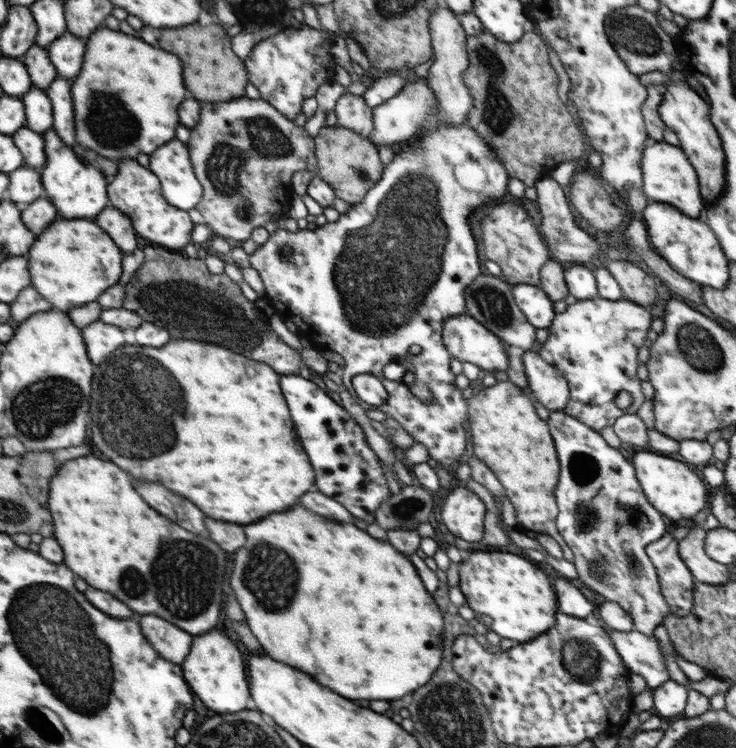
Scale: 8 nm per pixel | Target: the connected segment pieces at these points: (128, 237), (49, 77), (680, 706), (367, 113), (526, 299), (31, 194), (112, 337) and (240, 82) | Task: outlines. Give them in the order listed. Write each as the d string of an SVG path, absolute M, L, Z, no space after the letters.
M107 208L105 212L101 212L97 224L101 224L101 228L105 228L105 232L109 232L109 236L113 236L117 244L121 244L121 248L125 248L125 254L142 248L143 242L139 242L141 237L137 236L131 217L125 216L117 208Z
M35 44L24 54L23 60L28 65L29 74L33 80L33 87L47 90L51 83L59 76L57 66L49 58L49 50L45 46Z
M667 680L658 688L653 689L651 712L658 717L675 717L684 710L686 696L686 689L683 686Z
M344 92L334 106L336 126L351 129L361 136L367 136L373 129L372 108L363 102L362 96Z
M516 284L511 287L512 298L515 305L523 313L527 322L535 328L551 326L553 310L550 298L538 286L532 284Z
M23 166L8 176L10 186L7 195L15 205L26 208L38 199L48 197L43 187L41 170Z
M101 319L91 323L89 328L83 328L85 344L88 345L89 358L95 364L101 364L111 352L125 344L125 334L121 328L105 324Z
M187 24L185 28L165 28L159 32L159 48L165 52L177 52L185 60L185 84L195 100L203 102L225 102L229 98L243 96L243 86L247 84L247 74L241 60L229 50L229 38L223 30L213 26Z

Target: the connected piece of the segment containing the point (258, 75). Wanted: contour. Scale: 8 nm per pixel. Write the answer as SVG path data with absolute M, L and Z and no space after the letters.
M302 23L298 29L287 27L258 41L247 54L245 64L249 64L249 82L257 88L261 100L268 101L289 120L295 120L300 113L304 98L311 98L320 84L332 80L335 63L329 54L329 34Z

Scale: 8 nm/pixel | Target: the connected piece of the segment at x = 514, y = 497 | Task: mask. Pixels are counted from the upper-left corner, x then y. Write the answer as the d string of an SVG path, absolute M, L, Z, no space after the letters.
M498 381L492 386L483 386L482 390L479 389L477 394L469 398L469 428L473 428L473 456L477 456L481 462L485 462L489 466L489 470L493 470L493 474L497 476L501 486L505 488L505 494L511 500L513 510L515 510L515 520L521 524L518 528L551 536L561 547L564 559L573 563L570 548L565 544L563 537L557 534L555 524L553 524L557 510L555 510L555 502L551 498L551 486L555 488L557 474L559 474L555 448L553 448L551 438L547 436L547 424L537 418L529 399L526 395L523 396L523 392L512 381Z

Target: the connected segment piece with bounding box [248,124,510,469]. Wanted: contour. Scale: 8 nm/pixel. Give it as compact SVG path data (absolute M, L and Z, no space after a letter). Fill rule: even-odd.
M467 124L435 127L417 138L413 145L396 148L381 180L360 203L349 205L336 221L297 232L276 229L248 255L249 267L257 271L263 283L265 299L281 320L291 322L298 337L341 355L344 360L341 387L351 394L353 401L365 411L379 410L396 420L413 442L425 446L428 458L443 469L457 466L463 454L467 404L455 386L432 385L449 384L455 378L449 372L449 352L441 342L442 322L465 313L465 287L481 274L476 243L467 220L475 208L505 192L507 178L510 178L507 174L492 145ZM281 246L291 248L289 257L280 256L278 248ZM405 356L412 361L413 381L427 384L431 391L431 404L417 400L405 383L389 382L383 376L381 370L385 364L399 363ZM356 374L378 378L387 391L385 403L371 406L358 399L351 385L351 378Z

